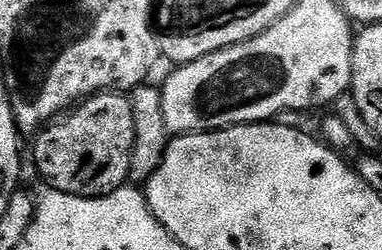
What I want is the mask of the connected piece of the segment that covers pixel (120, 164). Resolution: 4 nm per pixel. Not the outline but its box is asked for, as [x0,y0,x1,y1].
[34,90,134,198]

